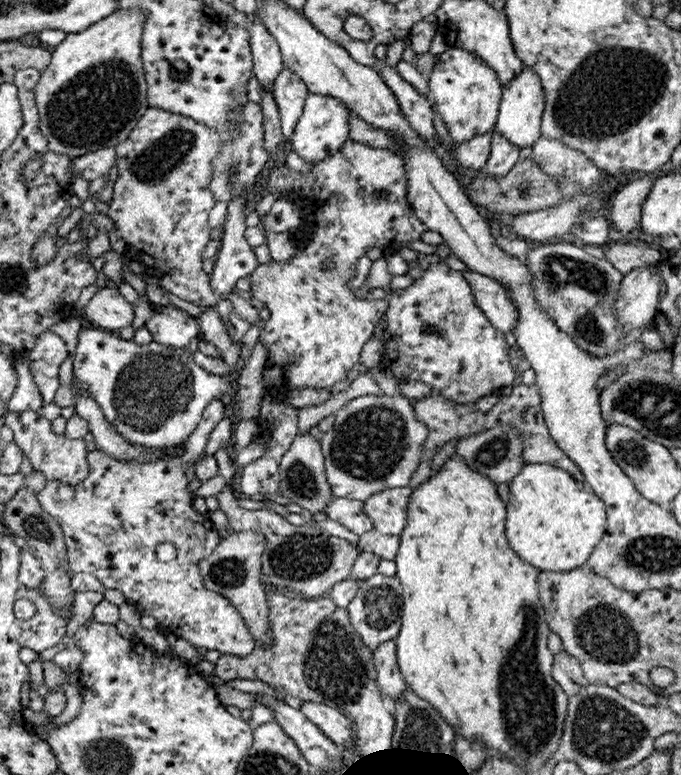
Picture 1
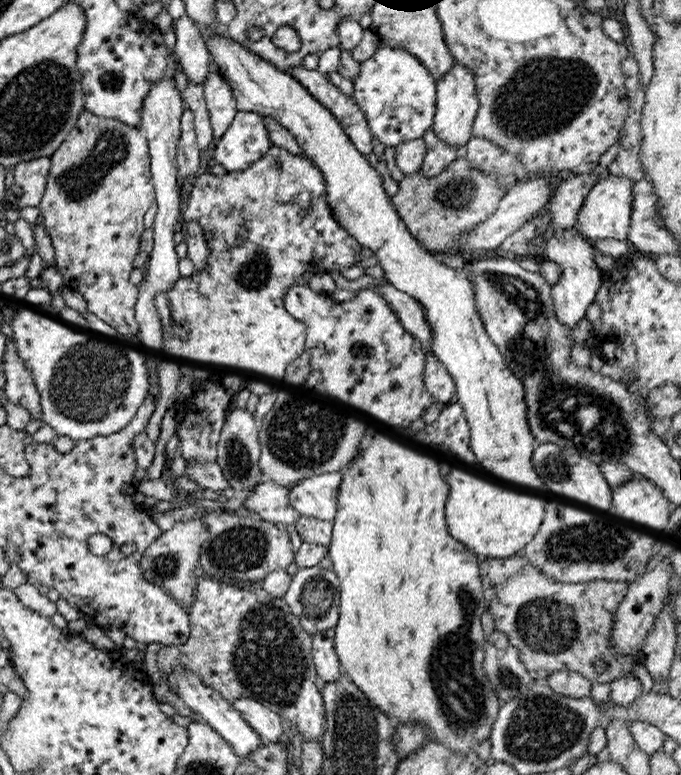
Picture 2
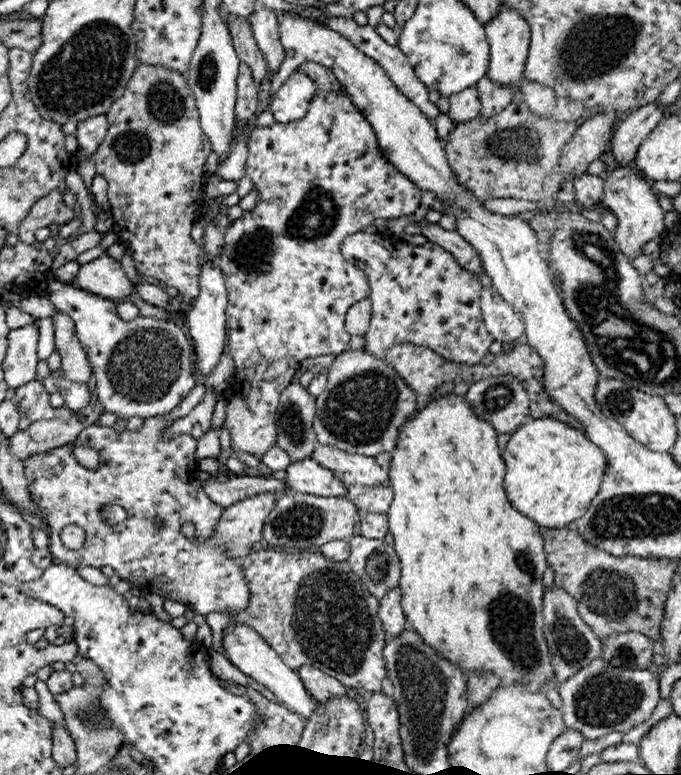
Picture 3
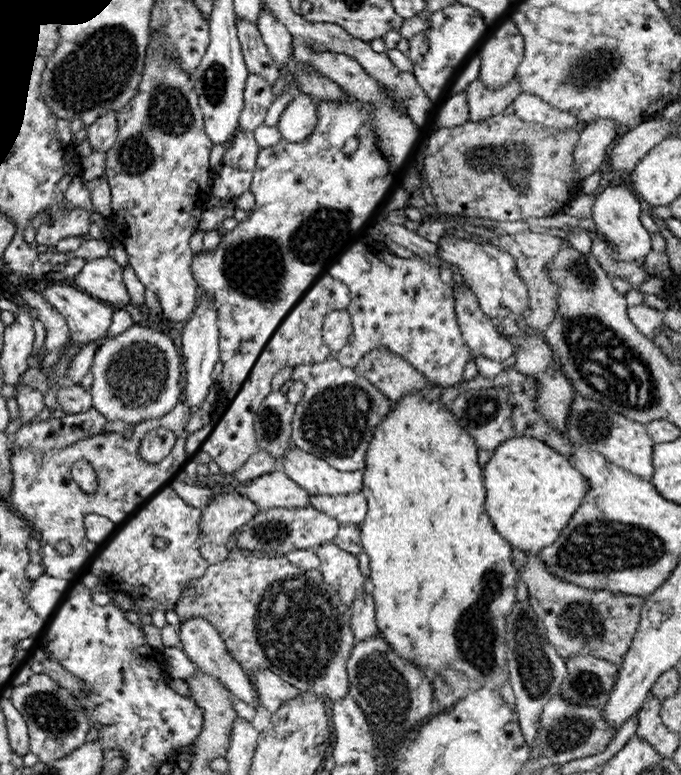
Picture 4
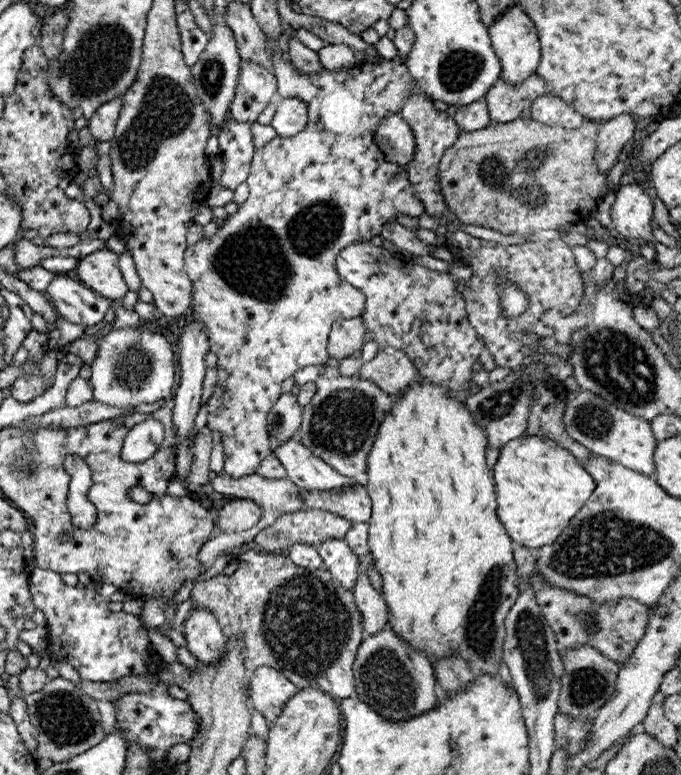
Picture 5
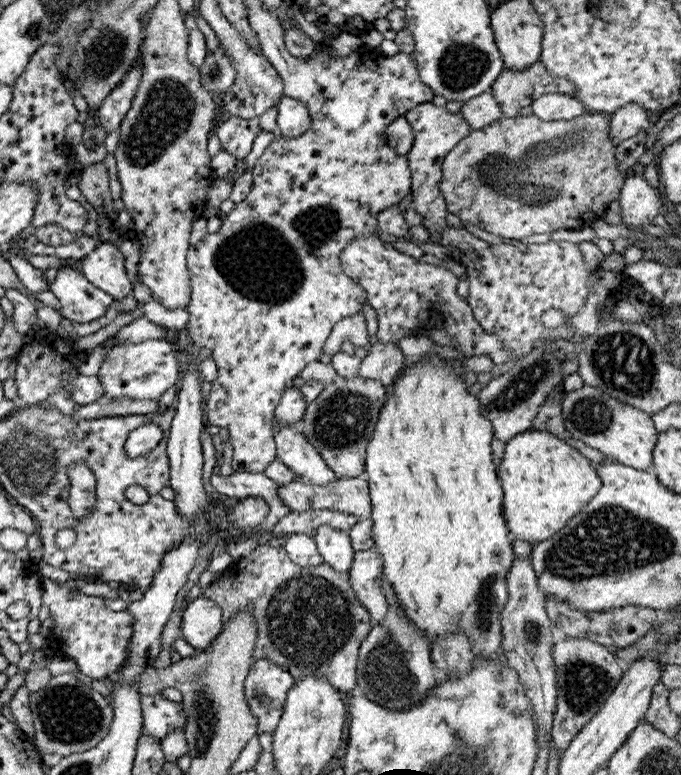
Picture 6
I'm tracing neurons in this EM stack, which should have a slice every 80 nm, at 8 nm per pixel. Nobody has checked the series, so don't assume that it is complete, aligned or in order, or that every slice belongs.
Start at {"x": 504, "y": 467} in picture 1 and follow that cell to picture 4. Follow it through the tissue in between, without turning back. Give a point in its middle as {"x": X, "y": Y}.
{"x": 485, "y": 415}

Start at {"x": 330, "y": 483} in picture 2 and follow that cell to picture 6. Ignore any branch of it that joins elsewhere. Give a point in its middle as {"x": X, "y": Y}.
{"x": 292, "y": 448}

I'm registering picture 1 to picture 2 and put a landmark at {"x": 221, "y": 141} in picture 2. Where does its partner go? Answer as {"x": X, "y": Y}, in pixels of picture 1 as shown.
{"x": 294, "y": 127}

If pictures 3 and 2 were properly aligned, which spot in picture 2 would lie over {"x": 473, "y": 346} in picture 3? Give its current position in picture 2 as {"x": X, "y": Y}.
{"x": 410, "y": 407}

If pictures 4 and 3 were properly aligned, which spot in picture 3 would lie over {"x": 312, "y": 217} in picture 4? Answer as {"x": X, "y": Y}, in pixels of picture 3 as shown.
{"x": 309, "y": 195}

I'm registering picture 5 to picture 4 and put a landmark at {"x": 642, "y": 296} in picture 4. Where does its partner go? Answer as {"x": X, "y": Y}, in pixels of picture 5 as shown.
{"x": 649, "y": 301}

